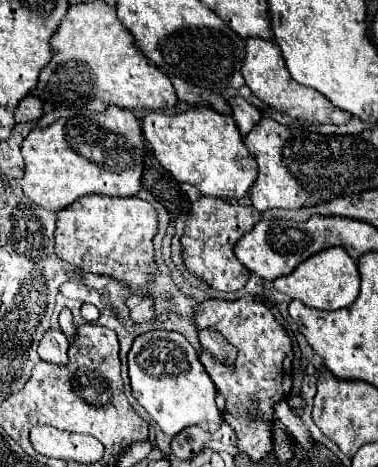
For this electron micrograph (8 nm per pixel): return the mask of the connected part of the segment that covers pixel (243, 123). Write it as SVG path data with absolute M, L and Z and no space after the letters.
M241 96L229 98L229 104L231 104L231 108L233 108L233 118L235 118L241 134L247 136L247 134L253 130L253 126L257 126L259 120L261 120L259 108L255 108L253 104L249 104L249 102L247 102L245 98L241 98Z

